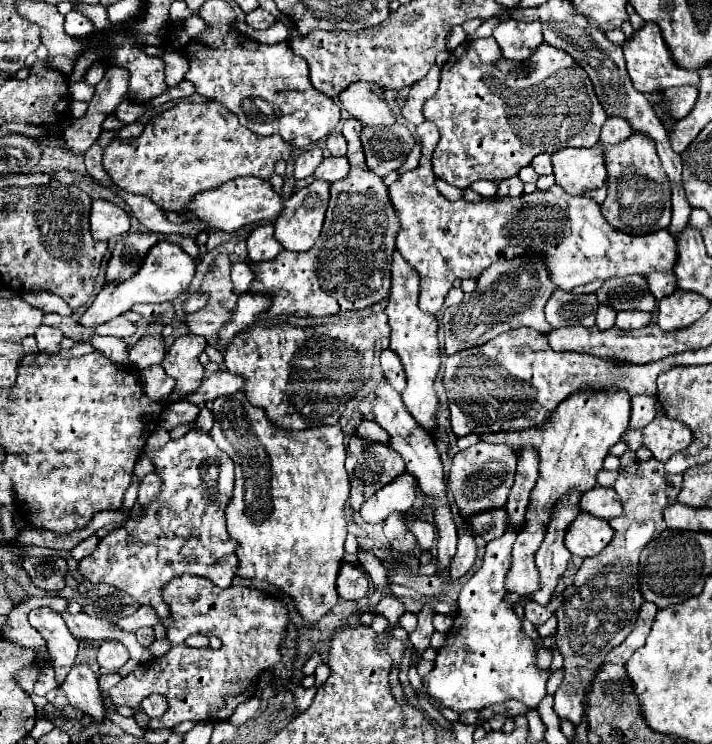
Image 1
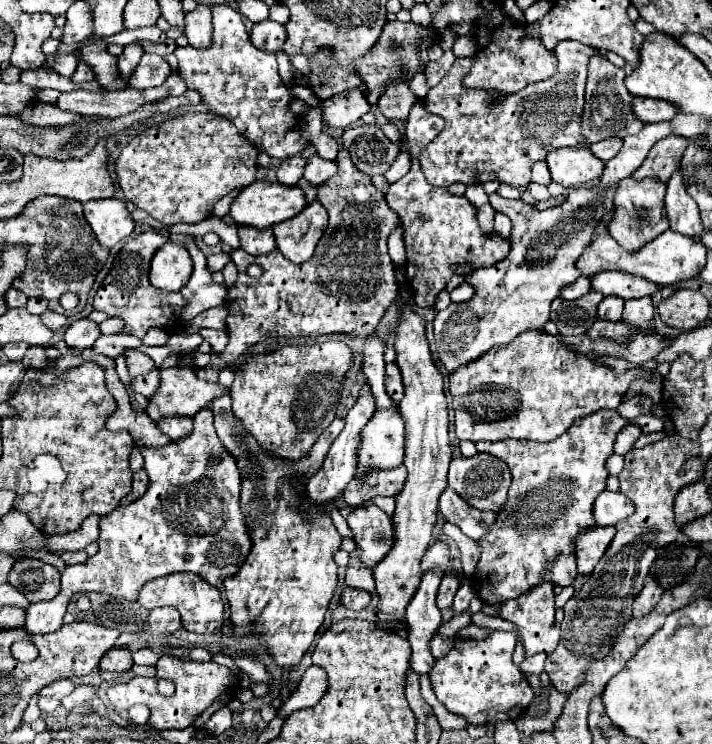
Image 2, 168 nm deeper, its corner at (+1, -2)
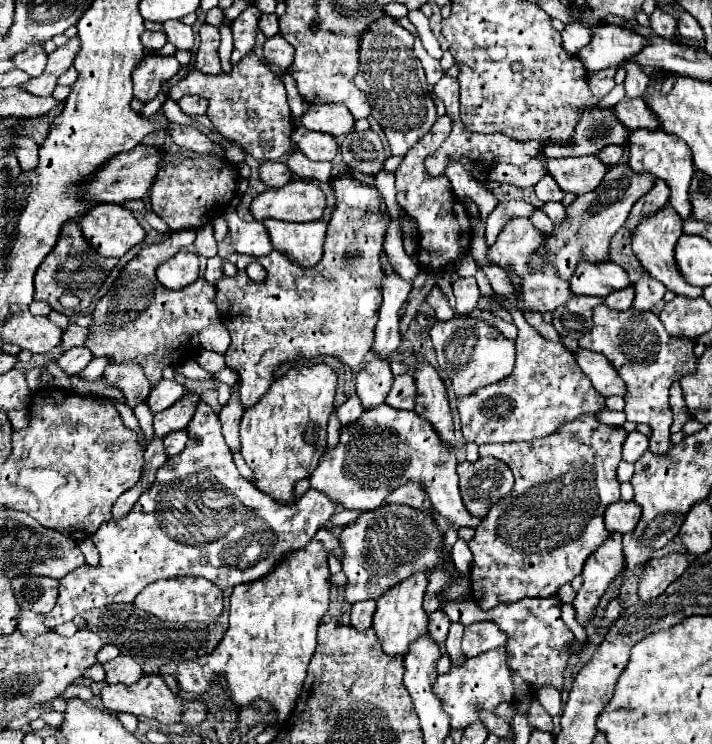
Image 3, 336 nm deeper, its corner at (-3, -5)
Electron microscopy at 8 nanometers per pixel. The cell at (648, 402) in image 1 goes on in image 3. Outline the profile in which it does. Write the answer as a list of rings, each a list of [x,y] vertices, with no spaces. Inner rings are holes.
[[[630,432],[622,446],[622,460],[634,464],[648,450],[648,438],[640,432]]]

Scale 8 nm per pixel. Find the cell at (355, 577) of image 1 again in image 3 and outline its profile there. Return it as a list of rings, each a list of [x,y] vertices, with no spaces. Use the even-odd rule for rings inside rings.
[[[366,600],[366,602],[354,604],[352,612],[350,612],[350,624],[358,632],[368,630],[372,626],[372,614],[374,614],[374,610],[376,610],[376,602],[374,600]]]

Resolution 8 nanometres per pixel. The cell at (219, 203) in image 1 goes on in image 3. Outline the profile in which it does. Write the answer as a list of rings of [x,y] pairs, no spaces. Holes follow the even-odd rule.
[[[288,182],[280,190],[266,190],[252,202],[256,220],[276,218],[284,222],[314,222],[324,216],[326,196],[312,182]]]

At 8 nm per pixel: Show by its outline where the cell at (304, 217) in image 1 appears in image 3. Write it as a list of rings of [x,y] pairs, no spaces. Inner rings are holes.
[[[264,220],[264,226],[270,234],[274,250],[282,252],[288,260],[312,268],[322,258],[322,246],[326,236],[326,222],[316,220],[308,224]]]

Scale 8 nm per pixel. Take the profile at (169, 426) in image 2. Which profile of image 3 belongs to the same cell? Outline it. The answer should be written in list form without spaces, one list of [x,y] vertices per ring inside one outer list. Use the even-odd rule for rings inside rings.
[[[180,430],[180,432],[170,432],[170,434],[164,438],[164,452],[166,452],[168,456],[180,454],[180,452],[184,450],[184,446],[186,446],[186,440],[188,440],[188,436],[186,436],[184,430]]]

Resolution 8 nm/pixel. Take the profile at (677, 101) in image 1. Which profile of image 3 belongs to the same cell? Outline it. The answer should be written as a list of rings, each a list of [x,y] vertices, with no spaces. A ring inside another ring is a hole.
[[[620,100],[614,106],[614,114],[620,124],[624,124],[628,130],[636,128],[660,128],[660,122],[656,114],[646,106],[644,100]]]

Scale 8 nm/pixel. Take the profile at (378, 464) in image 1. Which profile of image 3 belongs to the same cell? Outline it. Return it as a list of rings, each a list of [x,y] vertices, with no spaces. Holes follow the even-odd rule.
[[[404,484],[404,486],[396,488],[396,492],[392,492],[392,496],[388,496],[386,502],[388,504],[408,504],[412,508],[426,510],[426,512],[432,510],[432,502],[424,494],[424,490],[416,484]]]

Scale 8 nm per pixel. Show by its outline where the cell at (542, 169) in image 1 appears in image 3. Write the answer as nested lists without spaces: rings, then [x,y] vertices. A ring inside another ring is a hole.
[[[548,174],[534,186],[534,190],[542,202],[562,202],[562,198],[564,198],[564,192],[560,192],[560,188],[556,188],[556,182]]]

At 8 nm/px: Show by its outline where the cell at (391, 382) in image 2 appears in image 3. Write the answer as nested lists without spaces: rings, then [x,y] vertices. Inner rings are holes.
[[[408,374],[394,378],[392,390],[386,396],[386,404],[402,410],[412,410],[416,406],[416,384]]]

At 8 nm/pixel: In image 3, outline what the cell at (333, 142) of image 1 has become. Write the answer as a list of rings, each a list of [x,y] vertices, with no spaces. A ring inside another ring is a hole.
[[[294,128],[290,140],[296,146],[296,150],[300,150],[310,160],[334,160],[338,152],[336,138],[322,132],[308,132],[306,128]]]

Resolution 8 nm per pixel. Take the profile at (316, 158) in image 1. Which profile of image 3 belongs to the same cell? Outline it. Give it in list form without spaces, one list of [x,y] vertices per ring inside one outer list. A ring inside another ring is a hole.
[[[264,162],[260,166],[260,180],[268,188],[282,188],[290,182],[290,172],[284,162]]]

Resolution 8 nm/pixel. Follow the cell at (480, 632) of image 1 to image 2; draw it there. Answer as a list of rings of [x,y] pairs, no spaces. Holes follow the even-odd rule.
[[[494,631],[490,633],[490,637],[482,641],[458,639],[458,647],[452,647],[442,659],[436,659],[432,671],[428,673],[432,681],[432,691],[448,711],[464,715],[470,725],[486,725],[488,721],[490,725],[494,725],[498,721],[508,721],[508,719],[514,721],[526,711],[526,707],[534,699],[534,689],[522,675],[520,667],[514,665],[512,653],[514,653],[514,633],[508,631]]]

